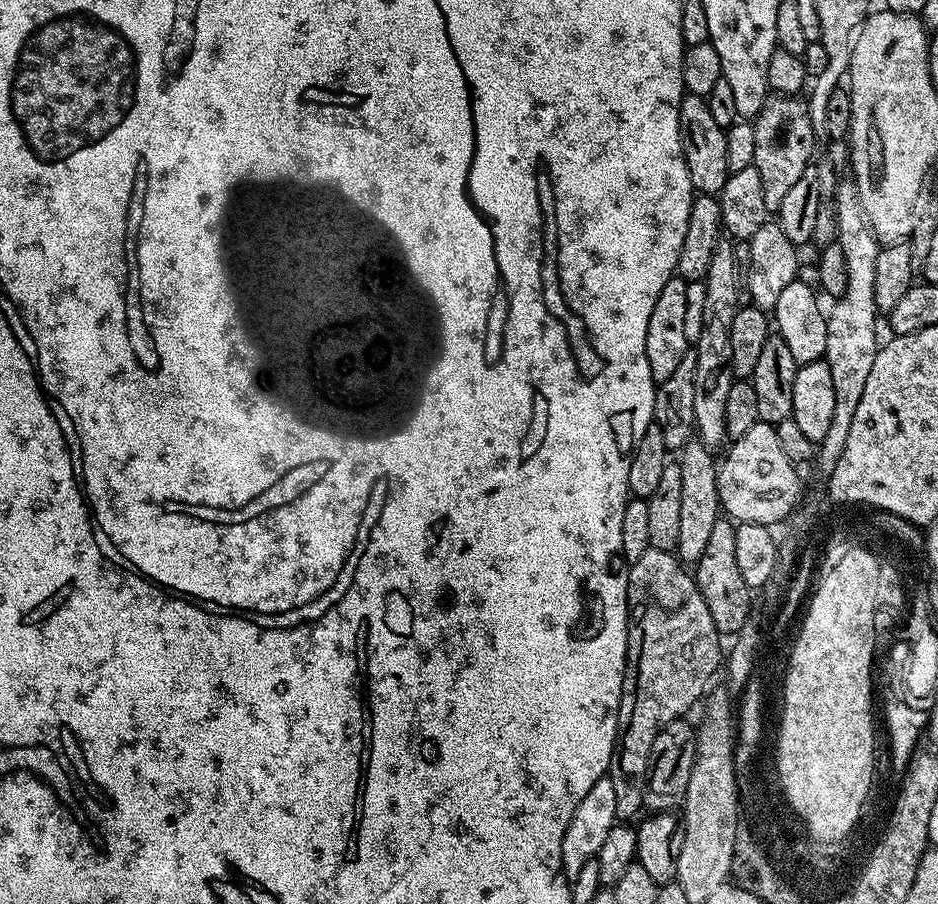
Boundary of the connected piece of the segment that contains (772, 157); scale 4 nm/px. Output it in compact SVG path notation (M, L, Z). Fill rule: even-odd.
M769 95L768 101L754 118L754 164L758 174L762 174L762 194L766 197L769 213L779 213L782 198L794 187L794 182L802 178L812 161L812 151L818 137L808 113L807 99L800 96Z

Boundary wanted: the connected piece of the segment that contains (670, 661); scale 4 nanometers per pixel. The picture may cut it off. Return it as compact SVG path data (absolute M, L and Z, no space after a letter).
M650 546L646 550L646 554L642 554L642 558L631 561L628 568L628 664L624 668L624 689L622 690L620 709L616 719L616 748L612 752L612 761L607 770L607 775L611 776L614 782L614 806L616 807L616 815L621 821L631 821L633 819L631 816L638 815L644 808L644 781L648 779L648 763L650 762L650 750L654 746L654 738L658 738L658 734L671 720L687 717L689 715L688 711L695 706L696 699L698 699L698 704L701 697L705 695L706 689L713 683L713 681L711 682L712 675L719 668L721 671L722 648L720 652L720 640L722 640L722 633L714 626L714 618L710 618L706 598L702 598L693 573L685 565L681 564L680 557L675 552L658 550Z

